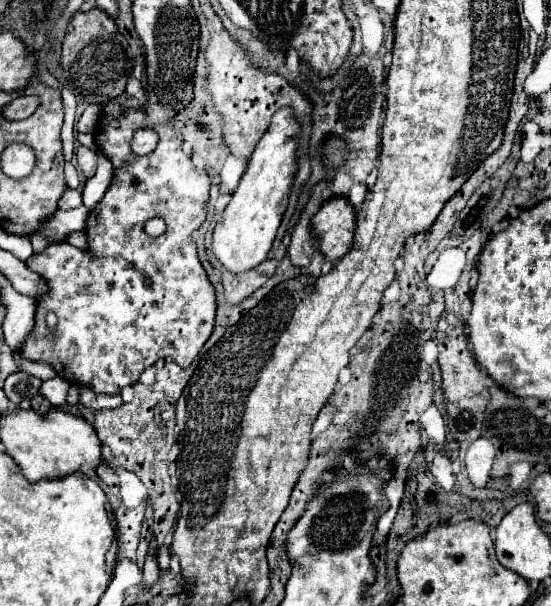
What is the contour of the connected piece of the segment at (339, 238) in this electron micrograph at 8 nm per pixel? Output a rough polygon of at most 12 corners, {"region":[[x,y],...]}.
{"region":[[327,199],[311,223],[327,261],[351,251],[355,207]]}

